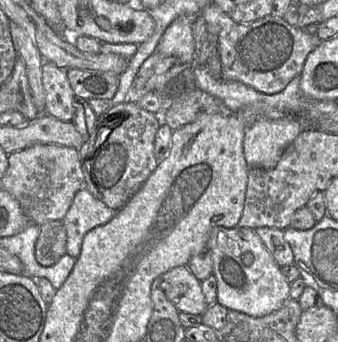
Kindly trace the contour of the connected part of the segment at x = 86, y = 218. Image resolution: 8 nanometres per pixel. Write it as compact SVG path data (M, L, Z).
M82 187L74 196L63 219L66 230L66 253L77 259L84 236L92 229L108 223L116 212Z

